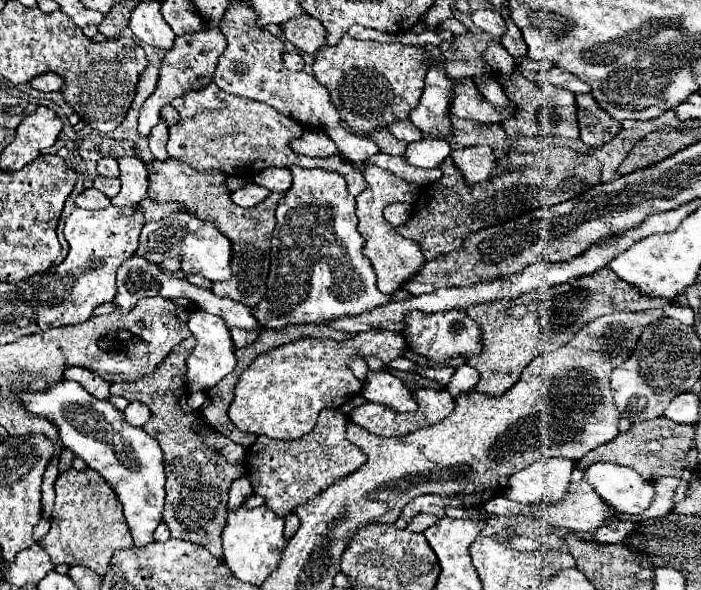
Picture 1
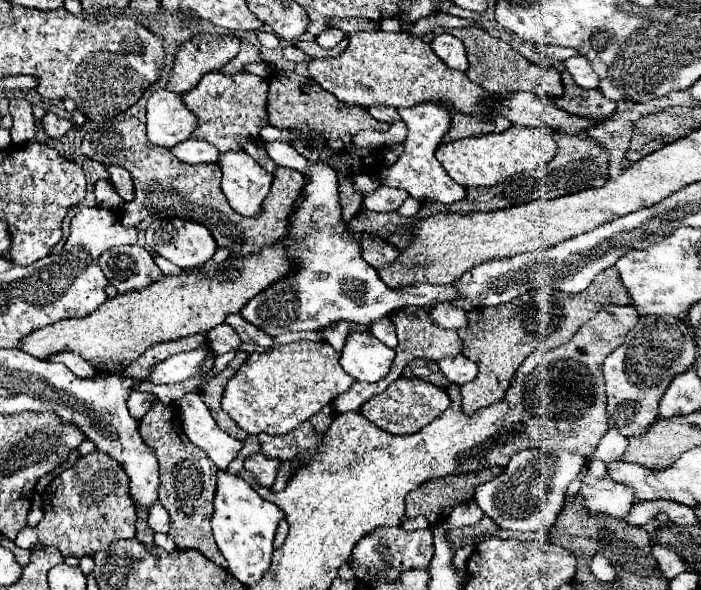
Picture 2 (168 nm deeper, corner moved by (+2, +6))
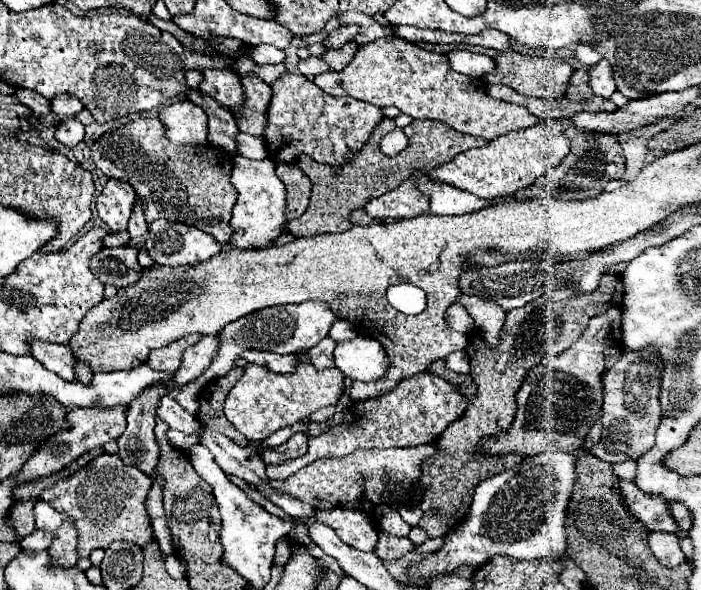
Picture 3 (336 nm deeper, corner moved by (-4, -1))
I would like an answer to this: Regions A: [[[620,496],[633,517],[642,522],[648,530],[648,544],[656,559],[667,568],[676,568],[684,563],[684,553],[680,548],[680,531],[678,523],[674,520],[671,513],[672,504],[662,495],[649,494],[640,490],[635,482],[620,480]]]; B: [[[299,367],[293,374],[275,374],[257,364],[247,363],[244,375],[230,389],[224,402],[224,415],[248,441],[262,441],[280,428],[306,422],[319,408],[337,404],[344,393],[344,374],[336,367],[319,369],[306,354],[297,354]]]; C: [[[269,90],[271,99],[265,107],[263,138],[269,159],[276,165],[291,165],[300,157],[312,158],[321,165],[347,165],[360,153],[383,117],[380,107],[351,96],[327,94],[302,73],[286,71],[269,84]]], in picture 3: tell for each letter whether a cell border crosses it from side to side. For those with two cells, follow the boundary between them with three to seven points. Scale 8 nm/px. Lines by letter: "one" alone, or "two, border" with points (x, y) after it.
A: two, border (648, 531), (671, 531), (679, 534)
B: one
C: one

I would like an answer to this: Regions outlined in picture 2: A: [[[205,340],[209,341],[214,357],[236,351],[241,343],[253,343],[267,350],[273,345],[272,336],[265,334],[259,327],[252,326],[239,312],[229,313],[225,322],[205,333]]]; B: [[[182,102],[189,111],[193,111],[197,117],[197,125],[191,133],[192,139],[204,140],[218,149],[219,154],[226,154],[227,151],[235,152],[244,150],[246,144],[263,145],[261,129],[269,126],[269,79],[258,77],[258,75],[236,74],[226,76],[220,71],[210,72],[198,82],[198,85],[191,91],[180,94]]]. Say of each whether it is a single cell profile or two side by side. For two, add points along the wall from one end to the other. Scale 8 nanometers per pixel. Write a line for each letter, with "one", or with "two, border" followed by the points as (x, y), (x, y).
A: two, border (225, 322), (237, 333), (242, 342)
B: one

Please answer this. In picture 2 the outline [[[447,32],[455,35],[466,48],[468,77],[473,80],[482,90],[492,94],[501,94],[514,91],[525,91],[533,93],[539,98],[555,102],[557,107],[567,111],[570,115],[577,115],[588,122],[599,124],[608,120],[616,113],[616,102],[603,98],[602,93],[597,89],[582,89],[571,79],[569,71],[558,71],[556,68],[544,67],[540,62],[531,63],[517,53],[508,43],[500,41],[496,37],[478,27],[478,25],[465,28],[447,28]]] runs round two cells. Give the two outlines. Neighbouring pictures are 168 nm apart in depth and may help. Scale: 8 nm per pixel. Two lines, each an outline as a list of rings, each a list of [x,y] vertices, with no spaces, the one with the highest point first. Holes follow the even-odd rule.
[[[478,25],[465,28],[447,28],[447,32],[455,35],[456,38],[466,48],[468,67],[468,77],[473,80],[482,90],[492,94],[501,94],[514,91],[525,91],[533,93],[539,98],[544,98],[555,102],[564,95],[564,85],[562,84],[561,71],[556,68],[544,67],[540,62],[531,63],[517,53],[508,43],[500,41],[496,37],[478,27]]]
[[[563,70],[561,74],[564,85],[564,95],[555,100],[557,107],[567,111],[570,115],[577,115],[588,122],[599,124],[608,120],[616,113],[616,102],[603,98],[597,89],[582,89],[571,79],[569,71]]]

